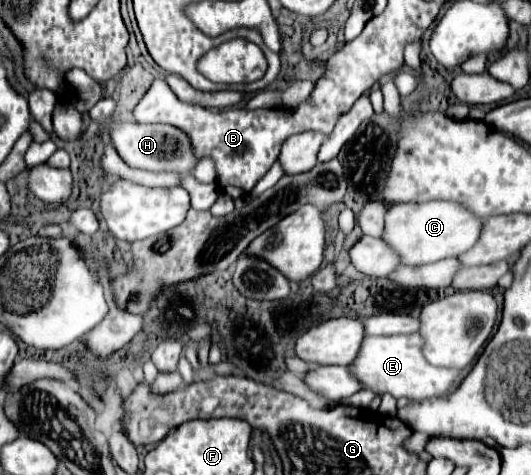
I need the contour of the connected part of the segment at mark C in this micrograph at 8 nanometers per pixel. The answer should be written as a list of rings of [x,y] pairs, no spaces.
[[[426,201],[426,203],[398,203],[388,209],[384,241],[394,247],[404,265],[426,265],[446,257],[460,257],[480,237],[482,221],[464,205],[454,201]]]

